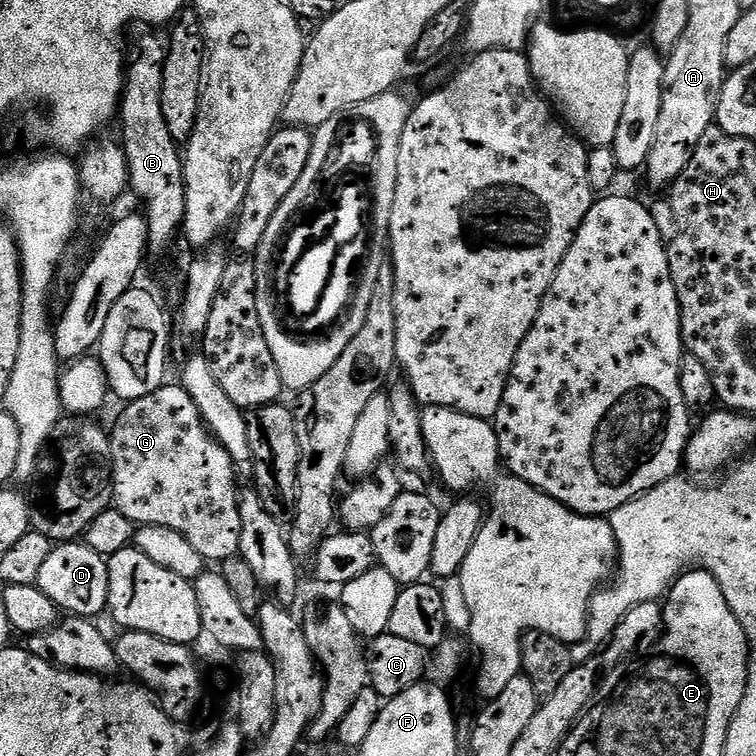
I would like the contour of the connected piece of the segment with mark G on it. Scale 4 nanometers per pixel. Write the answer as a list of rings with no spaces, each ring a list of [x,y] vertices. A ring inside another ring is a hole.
[[[165,382],[161,388],[138,398],[110,428],[112,438],[112,503],[134,526],[153,524],[178,530],[206,562],[219,562],[239,553],[240,492],[236,488],[238,473],[230,454],[208,431],[198,406],[179,383]]]

